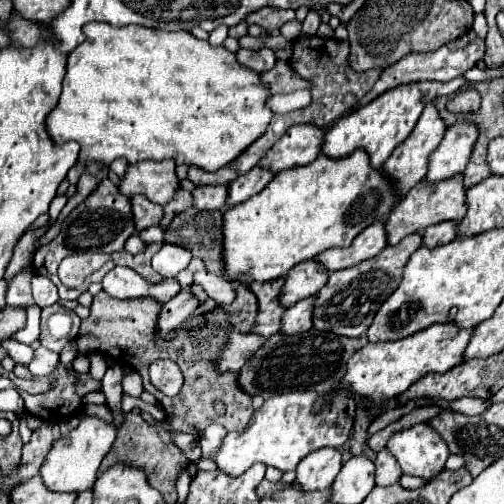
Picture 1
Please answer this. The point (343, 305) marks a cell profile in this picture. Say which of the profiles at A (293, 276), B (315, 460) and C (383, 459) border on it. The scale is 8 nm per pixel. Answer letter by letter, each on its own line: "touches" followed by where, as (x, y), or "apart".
A: touches (323, 284)
B: apart
C: apart

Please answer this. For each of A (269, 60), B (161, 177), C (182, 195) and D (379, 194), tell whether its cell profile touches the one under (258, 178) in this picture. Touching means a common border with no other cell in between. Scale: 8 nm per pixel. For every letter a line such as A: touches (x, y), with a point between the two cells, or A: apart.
A: apart
B: apart
C: apart
D: touches (252, 196)

